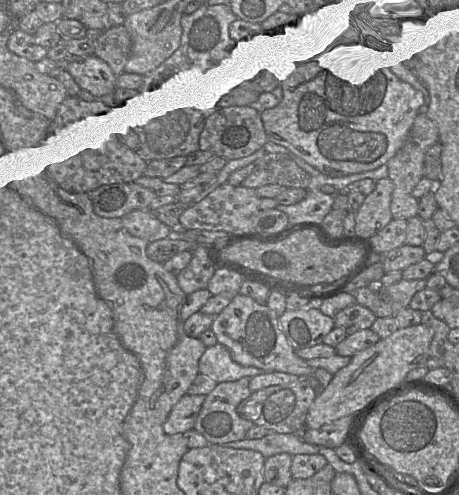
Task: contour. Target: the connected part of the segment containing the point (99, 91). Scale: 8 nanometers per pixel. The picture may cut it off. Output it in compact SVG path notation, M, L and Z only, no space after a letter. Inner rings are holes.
M96 55L70 57L67 70L82 90L90 92L96 99L116 91L116 78L110 66Z

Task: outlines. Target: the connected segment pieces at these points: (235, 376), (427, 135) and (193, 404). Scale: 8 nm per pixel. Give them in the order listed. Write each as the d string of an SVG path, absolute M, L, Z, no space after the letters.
M217 343L206 347L198 363L199 372L209 376L217 383L236 381L242 377L254 377L265 373L262 369L242 366L236 363L229 350Z
M429 105L421 106L403 144L395 155L388 160L388 176L392 180L394 189L391 199L391 213L395 219L409 219L418 216L419 199L413 195L413 189L423 175L425 152L438 138L438 127L432 119Z
M185 394L174 405L166 421L163 431L168 434L177 434L195 429L195 422L205 400L204 395Z

